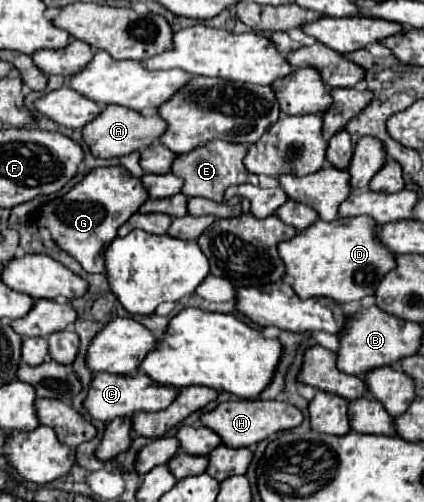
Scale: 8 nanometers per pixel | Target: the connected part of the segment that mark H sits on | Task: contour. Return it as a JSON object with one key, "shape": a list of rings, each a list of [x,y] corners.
{"shape":[[[233,400],[233,402],[221,402],[215,410],[203,414],[199,420],[203,426],[219,434],[225,446],[241,448],[241,446],[257,444],[279,430],[299,426],[303,420],[303,414],[293,404],[283,400]]]}

